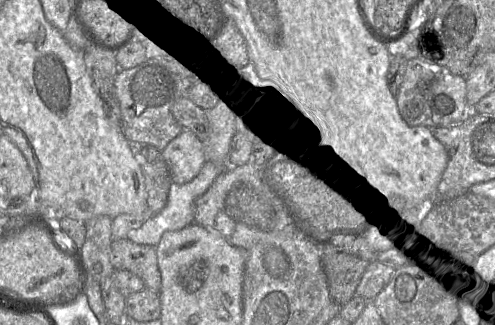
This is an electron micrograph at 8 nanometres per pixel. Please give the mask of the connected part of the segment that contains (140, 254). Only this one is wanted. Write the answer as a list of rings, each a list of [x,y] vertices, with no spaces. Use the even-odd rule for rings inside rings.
[[[113,239],[111,263],[115,270],[131,271],[144,281],[145,287],[154,292],[160,291],[161,273],[155,246],[137,244],[128,239]]]

